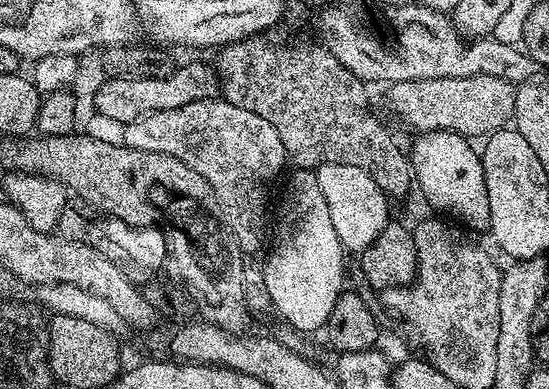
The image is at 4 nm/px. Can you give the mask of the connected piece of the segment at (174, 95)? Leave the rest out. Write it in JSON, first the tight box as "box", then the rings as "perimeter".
{"box":[94,63,220,125],"perimeter":[[[186,63],[175,66],[168,77],[155,79],[111,79],[101,80],[98,92],[94,95],[94,111],[99,116],[111,118],[123,125],[131,123],[136,117],[147,115],[160,109],[178,109],[192,101],[213,99],[219,94],[220,84],[215,68],[206,63]]]}

